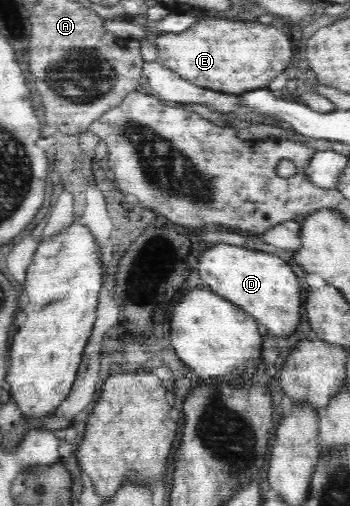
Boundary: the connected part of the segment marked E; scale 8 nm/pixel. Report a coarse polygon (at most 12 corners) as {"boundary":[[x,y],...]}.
{"boundary":[[207,16],[155,39],[156,62],[204,88],[265,88],[296,43]]}

